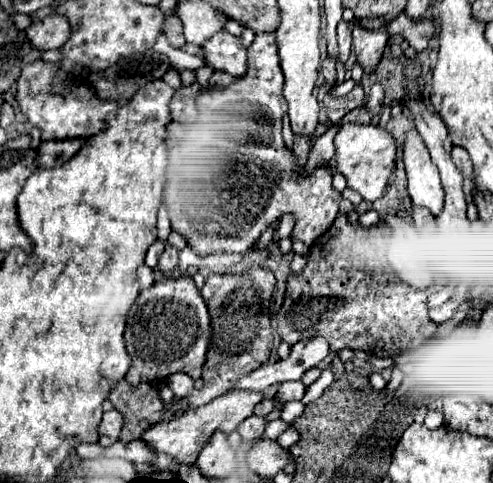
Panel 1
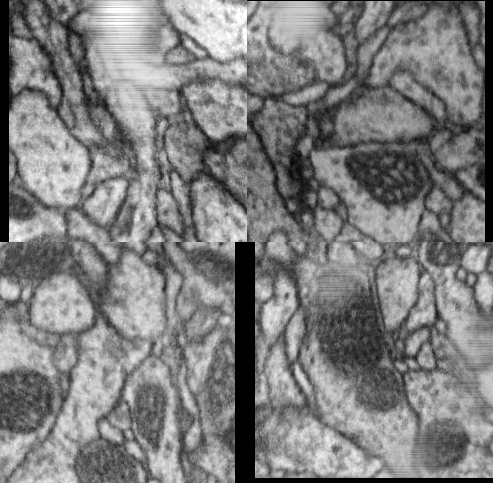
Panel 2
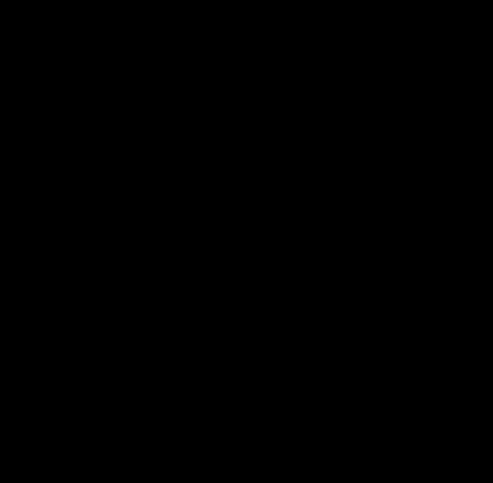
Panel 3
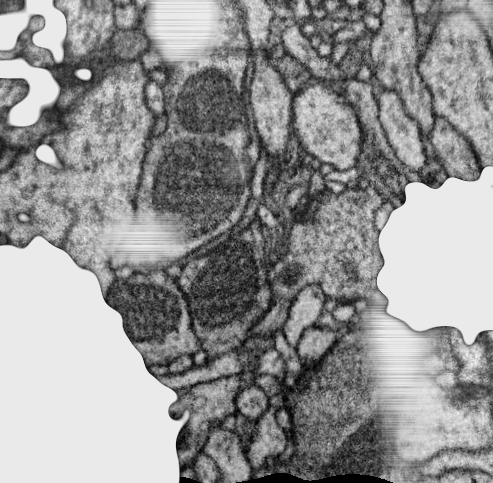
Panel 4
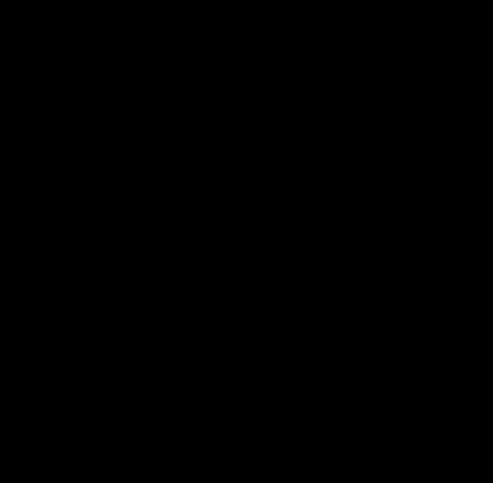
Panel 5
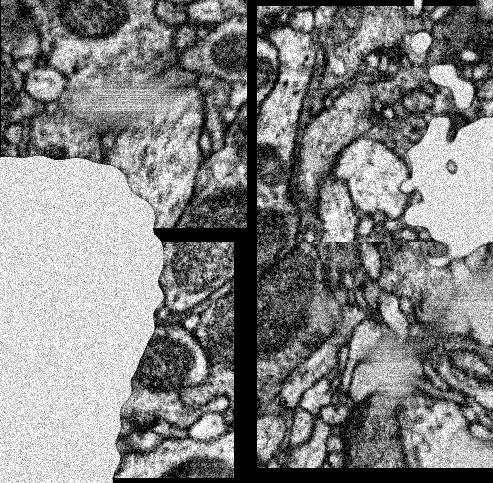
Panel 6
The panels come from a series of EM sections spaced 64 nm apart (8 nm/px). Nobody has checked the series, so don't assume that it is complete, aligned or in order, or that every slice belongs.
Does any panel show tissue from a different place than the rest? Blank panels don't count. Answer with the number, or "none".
2

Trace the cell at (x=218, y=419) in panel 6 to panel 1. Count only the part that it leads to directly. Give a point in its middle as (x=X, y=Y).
(x=182, y=385)

